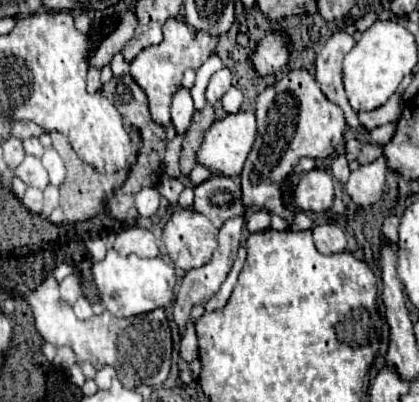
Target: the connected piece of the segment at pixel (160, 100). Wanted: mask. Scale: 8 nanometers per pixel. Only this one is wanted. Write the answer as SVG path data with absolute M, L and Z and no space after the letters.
M173 18L173 20L167 20L163 26L163 42L157 46L149 46L147 50L141 50L135 56L135 60L129 64L129 74L147 94L151 118L157 124L167 126L171 122L171 114L169 114L171 98L175 94L175 88L183 80L183 72L187 68L197 70L211 56L213 48L217 46L217 40L219 38L211 38L211 34L207 34L207 32L195 32L193 34L185 22L179 22Z

